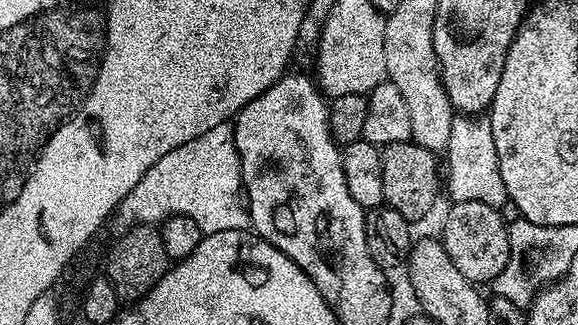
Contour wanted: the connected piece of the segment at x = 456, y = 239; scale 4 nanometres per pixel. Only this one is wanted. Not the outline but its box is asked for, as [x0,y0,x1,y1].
[439,201,509,285]

